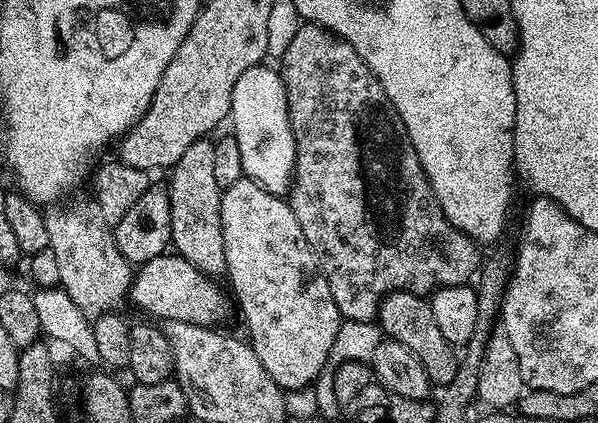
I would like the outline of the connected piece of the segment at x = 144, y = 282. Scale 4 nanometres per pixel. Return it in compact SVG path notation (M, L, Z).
M164 252L153 260L142 263L134 271L129 291L130 301L135 301L143 310L148 310L157 318L163 318L167 322L188 322L198 326L214 327L227 314L227 298L223 290L218 286L214 277L208 276L202 270L198 270L189 260L180 258L174 252Z

